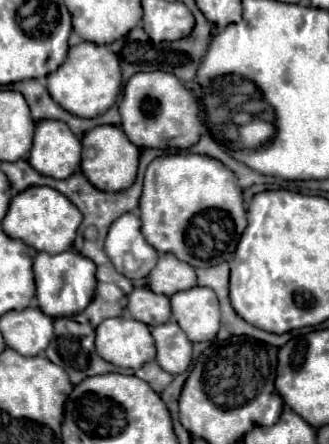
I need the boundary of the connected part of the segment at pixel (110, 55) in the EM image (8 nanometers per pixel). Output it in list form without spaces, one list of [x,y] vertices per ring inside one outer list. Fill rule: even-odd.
[[[83,41],[69,49],[65,63],[47,75],[47,91],[63,109],[77,117],[97,117],[103,115],[121,91],[121,69],[119,59],[107,45],[95,45]]]

